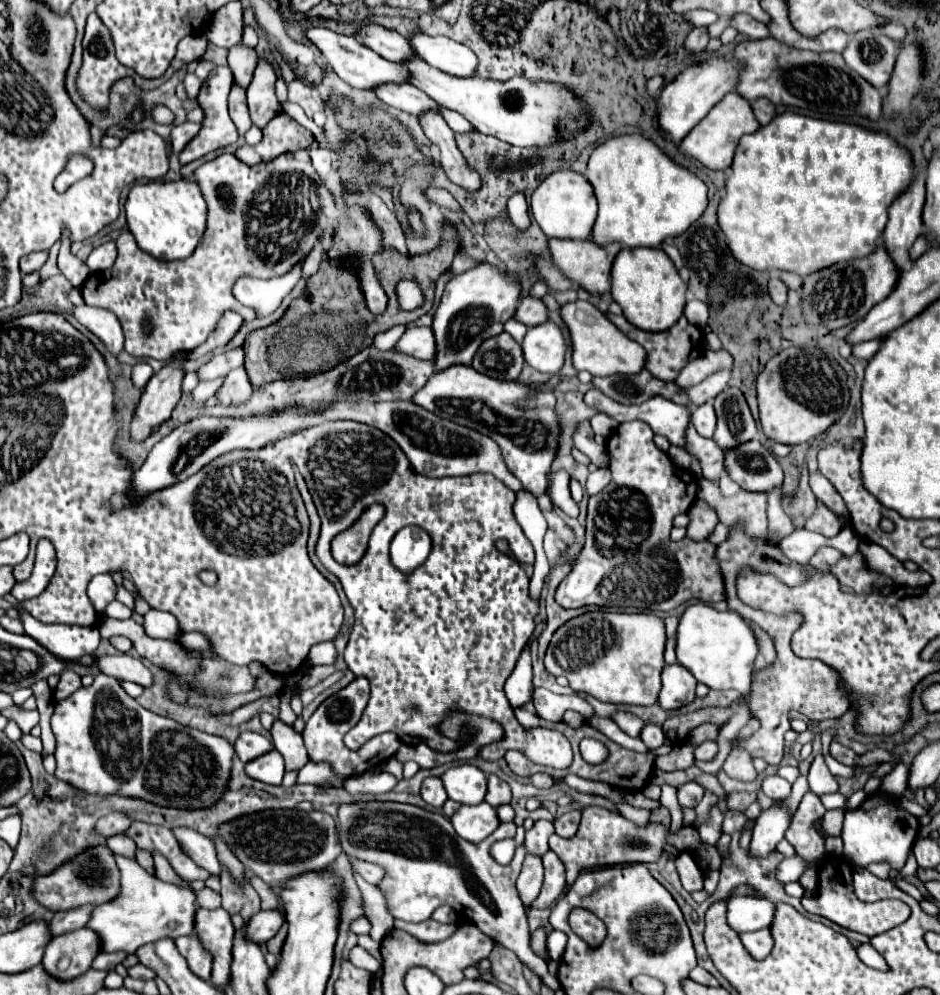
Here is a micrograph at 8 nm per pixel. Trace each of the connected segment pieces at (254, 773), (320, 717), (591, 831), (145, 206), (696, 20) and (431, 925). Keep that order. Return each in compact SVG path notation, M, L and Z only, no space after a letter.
M274 749L274 751L246 763L246 775L256 781L268 783L268 785L280 785L282 777L284 777L284 759Z
M356 677L348 687L344 687L342 691L338 691L336 695L328 697L316 711L314 715L308 719L306 729L304 729L304 745L308 749L308 757L314 763L322 763L326 761L334 773L342 779L354 777L354 775L362 775L368 767L368 763L374 761L374 767L378 767L382 761L386 761L388 757L392 757L398 747L400 747L400 739L394 733L382 733L372 737L366 745L362 745L358 751L350 751L342 739L346 735L348 729L352 729L358 723L358 717L362 717L362 711L366 709L370 697L370 685L366 677Z
M586 807L582 809L582 821L578 827L578 833L570 837L568 841L556 841L556 835L550 837L550 849L562 859L568 855L574 855L574 863L568 861L566 869L566 883L572 885L578 877L578 871L582 869L592 869L592 867L606 867L606 865L622 865L622 863L652 863L658 861L664 845L672 843L680 851L692 851L700 845L698 831L694 827L682 827L678 833L670 833L662 825L648 823L644 827L634 825L632 821L624 819L620 813L612 813L602 807Z
M152 181L144 185L134 185L126 201L126 219L130 233L142 251L154 255L156 259L172 261L190 257L200 243L206 229L206 201L196 181Z
M696 9L696 11L692 11L692 27L708 27L718 18L718 15L714 11Z
M396 919L394 921L394 927L396 929L402 929L402 931L406 931L406 933L410 933L410 935L414 935L416 939L420 939L420 941L442 941L442 939L446 939L446 937L450 937L458 927L460 927L460 923L462 923L464 919L458 919L456 923L450 923L450 925L444 925L444 923L438 923L438 921L434 921L434 919L428 919L428 921L422 921L422 923L406 923L406 921L400 921L400 919Z

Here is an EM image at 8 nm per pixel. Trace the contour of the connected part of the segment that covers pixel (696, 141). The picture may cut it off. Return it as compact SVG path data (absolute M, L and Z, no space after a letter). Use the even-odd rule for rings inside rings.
M728 93L718 105L714 105L714 109L710 109L710 113L684 137L684 141L680 143L680 151L698 159L702 165L706 165L708 169L720 169L726 171L732 163L732 155L734 149L740 141L742 135L746 133L754 133L760 127L760 123L756 121L750 101L744 99L738 93Z

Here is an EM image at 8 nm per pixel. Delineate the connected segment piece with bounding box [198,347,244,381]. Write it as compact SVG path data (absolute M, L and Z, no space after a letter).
M232 349L232 351L224 351L220 355L214 355L206 365L202 365L198 369L198 375L202 381L208 379L216 379L220 375L228 375L232 369L240 367L244 363L244 349Z

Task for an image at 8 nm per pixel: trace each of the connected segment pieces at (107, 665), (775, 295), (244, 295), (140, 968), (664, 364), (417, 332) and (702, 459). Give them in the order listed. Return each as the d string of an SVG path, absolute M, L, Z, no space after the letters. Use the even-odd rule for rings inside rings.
M114 655L114 657L98 657L94 661L98 669L106 675L116 677L118 681L130 681L138 683L142 687L150 685L150 671L142 665L140 659L134 659L130 655Z
M778 277L770 279L770 283L768 283L768 293L770 293L770 297L774 299L774 303L776 303L776 305L786 305L788 289L784 291L784 283L782 283ZM784 295L786 295L786 297L784 297Z
M302 261L290 269L290 273L282 277L272 277L268 281L254 279L254 277L240 277L234 283L234 297L248 307L254 307L258 315L270 315L282 299L292 291L292 287L300 281Z
M138 963L138 965L130 967L130 969L128 969L128 975L130 975L130 977L134 977L134 979L156 979L154 969L150 969L150 967L142 965L142 963Z
M608 315L608 319L610 319L618 329L622 329L624 335L628 335L628 337L634 339L634 341L638 341L638 343L646 349L646 353L648 353L646 369L648 369L654 377L658 377L658 379L662 379L662 381L674 381L674 379L678 377L678 373L680 373L680 371L690 363L690 359L692 359L692 351L694 351L694 347L692 347L692 337L702 337L702 331L700 331L696 325L688 323L686 317L680 317L674 327L670 327L668 331L662 331L662 333L648 333L648 331L636 329L636 327L630 325L630 323L626 321L626 317L622 317L622 315L620 315L620 317Z
M408 327L408 331L398 341L396 349L400 353L412 355L416 359L428 359L434 361L436 345L434 345L434 333L432 327Z
M690 421L688 431L686 431L686 449L700 463L702 475L706 479L710 479L710 481L720 479L722 465L724 465L724 453L718 449L718 445L714 445L712 439L700 437L696 433L696 429L692 427L692 421Z

